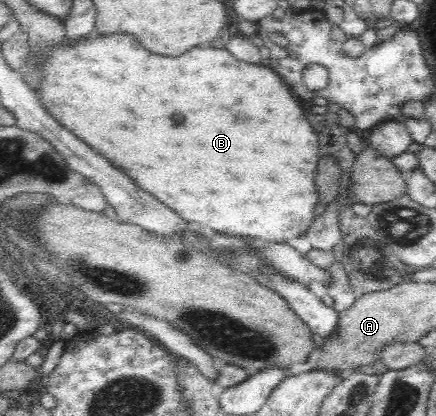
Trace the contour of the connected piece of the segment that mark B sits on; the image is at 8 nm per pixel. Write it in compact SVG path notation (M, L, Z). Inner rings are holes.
M91 32L82 39L65 41L62 39L52 49L44 49L38 53L28 51L24 57L24 66L38 66L38 99L42 107L60 124L70 130L75 137L86 143L98 154L104 155L116 169L124 171L130 180L138 188L146 190L162 204L172 208L180 218L190 225L200 229L219 232L228 236L251 237L259 241L287 242L290 237L298 233L305 233L310 223L315 219L312 214L316 207L316 188L314 188L314 175L316 175L316 163L318 157L318 139L316 132L306 120L304 110L296 103L294 94L282 81L282 78L270 68L268 64L253 64L243 62L232 57L232 54L224 47L222 49L198 46L196 49L188 49L180 57L160 57L154 53L148 53L133 35L128 33L110 33L100 35Z

